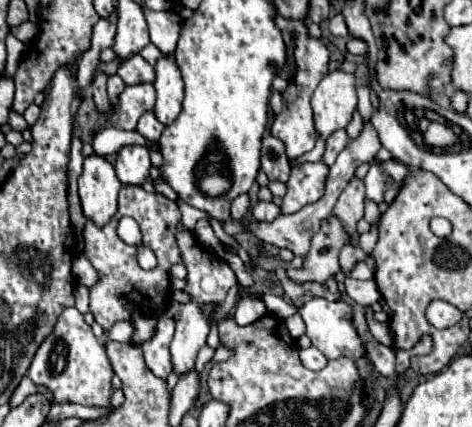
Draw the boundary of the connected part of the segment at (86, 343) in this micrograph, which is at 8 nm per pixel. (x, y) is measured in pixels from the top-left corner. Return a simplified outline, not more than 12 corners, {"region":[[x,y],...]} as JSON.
{"region":[[76,307],[28,377],[54,403],[108,407],[112,363]]}

